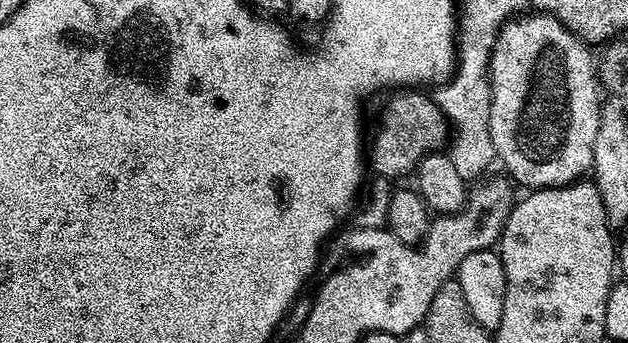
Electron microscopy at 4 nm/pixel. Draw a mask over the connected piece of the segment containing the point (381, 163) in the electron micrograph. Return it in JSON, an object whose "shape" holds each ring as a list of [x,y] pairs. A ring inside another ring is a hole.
{"shape":[[[396,90],[380,112],[380,129],[370,136],[370,168],[384,176],[415,173],[416,165],[431,152],[439,152],[450,137],[448,119],[424,90]]]}

